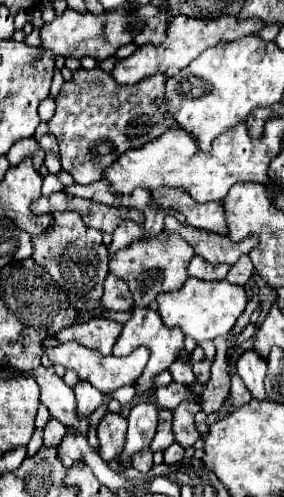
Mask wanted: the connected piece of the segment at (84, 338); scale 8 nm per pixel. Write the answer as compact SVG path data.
M94 318L92 322L86 324L72 324L64 330L60 330L56 334L56 340L60 344L76 340L82 346L90 348L90 350L98 350L100 354L108 356L112 354L112 346L116 342L116 338L122 332L122 324L110 318Z

